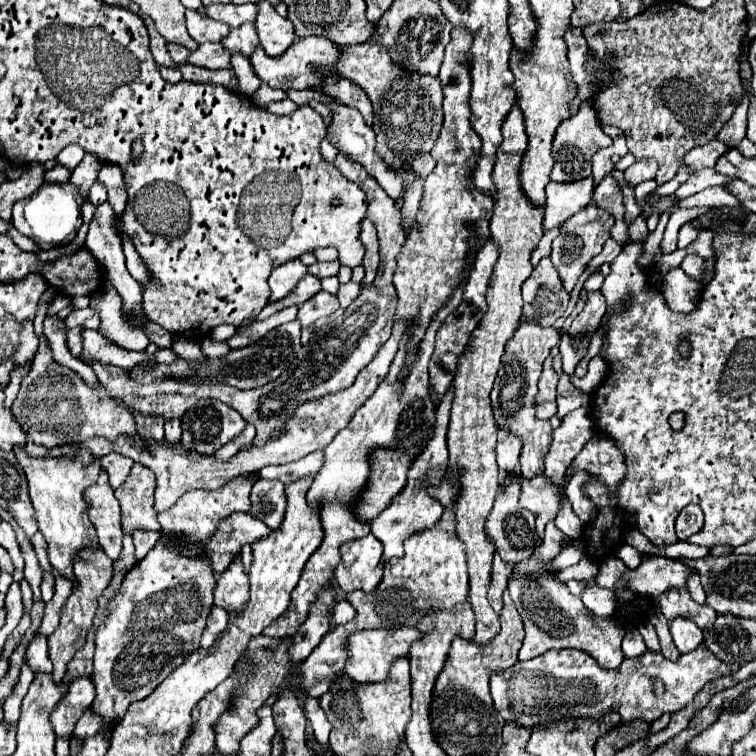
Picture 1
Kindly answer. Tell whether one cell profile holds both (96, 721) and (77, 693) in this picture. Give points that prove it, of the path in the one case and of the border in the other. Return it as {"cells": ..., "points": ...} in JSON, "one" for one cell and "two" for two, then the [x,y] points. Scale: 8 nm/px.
{"cells":"two","points":[[73,737],[73,731],[76,727],[76,724],[84,715],[84,712],[87,709],[91,709]]}

